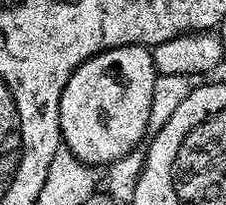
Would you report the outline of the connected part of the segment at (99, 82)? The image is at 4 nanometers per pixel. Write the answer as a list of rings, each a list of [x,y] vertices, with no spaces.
[[[122,45],[116,49],[106,49],[83,62],[73,76],[67,78],[67,86],[59,100],[59,136],[66,152],[86,165],[107,167],[112,161],[121,159],[130,149],[136,148],[140,144],[139,140],[143,136],[146,138],[149,133],[156,76],[152,50],[142,45]]]

